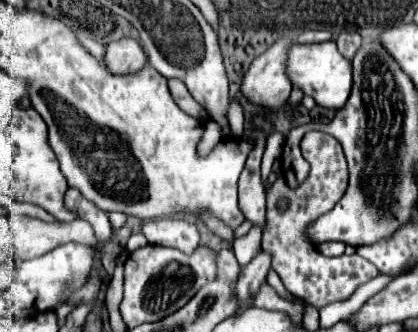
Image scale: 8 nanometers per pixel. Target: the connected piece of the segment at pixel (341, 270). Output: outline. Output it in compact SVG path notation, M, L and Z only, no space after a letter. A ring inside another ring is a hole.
M320 131L306 133L301 141L301 152L312 171L304 185L298 189L290 189L284 179L276 179L276 183L272 183L266 195L268 217L262 232L261 247L272 253L272 267L280 275L284 287L304 303L322 309L334 301L348 299L362 283L374 279L378 269L362 257L324 257L310 241L302 237L302 223L310 223L310 219L326 213L344 195L348 185L348 171L342 147L332 135ZM282 199L288 203L284 211L276 207Z

